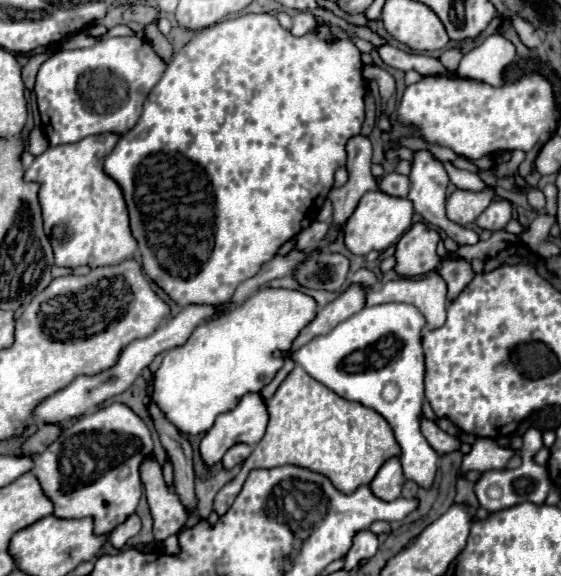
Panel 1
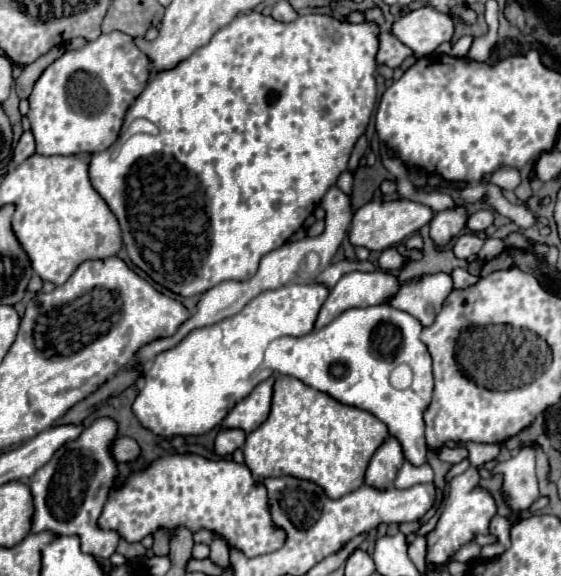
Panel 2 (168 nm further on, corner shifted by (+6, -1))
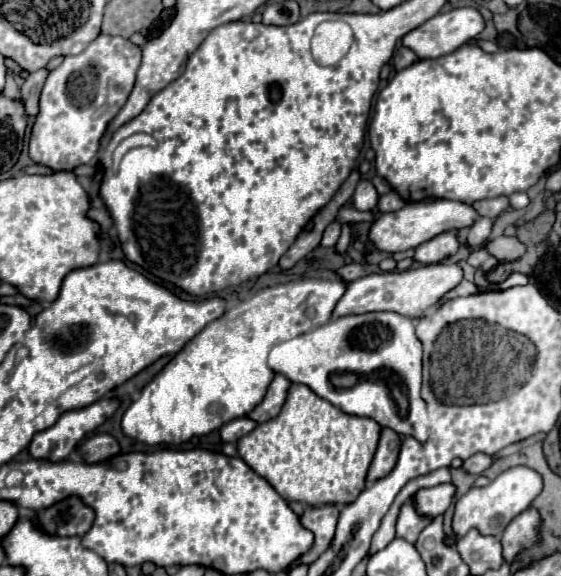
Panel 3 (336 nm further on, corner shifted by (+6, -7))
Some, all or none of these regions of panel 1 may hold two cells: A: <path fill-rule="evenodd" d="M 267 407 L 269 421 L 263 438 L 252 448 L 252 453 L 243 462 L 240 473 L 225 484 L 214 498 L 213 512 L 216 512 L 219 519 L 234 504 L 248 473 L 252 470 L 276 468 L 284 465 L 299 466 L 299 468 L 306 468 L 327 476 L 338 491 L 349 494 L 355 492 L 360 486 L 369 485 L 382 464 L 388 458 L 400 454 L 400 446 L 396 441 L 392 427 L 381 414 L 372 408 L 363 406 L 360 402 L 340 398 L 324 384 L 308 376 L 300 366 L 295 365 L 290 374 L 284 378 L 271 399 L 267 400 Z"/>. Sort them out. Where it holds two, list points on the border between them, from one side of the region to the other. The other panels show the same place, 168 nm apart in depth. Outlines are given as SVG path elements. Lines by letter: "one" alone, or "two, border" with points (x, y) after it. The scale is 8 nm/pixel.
A: one

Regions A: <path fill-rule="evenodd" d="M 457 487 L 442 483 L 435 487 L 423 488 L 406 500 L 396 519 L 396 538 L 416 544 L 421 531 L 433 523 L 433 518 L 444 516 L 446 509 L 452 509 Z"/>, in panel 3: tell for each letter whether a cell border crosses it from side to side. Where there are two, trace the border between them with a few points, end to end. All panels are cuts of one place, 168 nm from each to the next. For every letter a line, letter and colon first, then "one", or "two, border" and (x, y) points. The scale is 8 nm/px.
A: two, border (414, 495), (416, 508), (432, 518)

